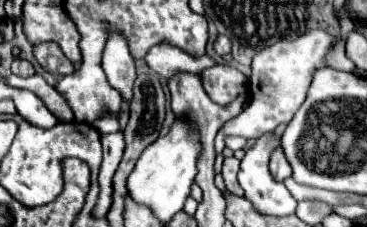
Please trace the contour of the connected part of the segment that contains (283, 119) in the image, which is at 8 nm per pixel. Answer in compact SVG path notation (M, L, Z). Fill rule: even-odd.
M314 29L308 31L292 41L278 41L266 49L262 49L254 59L252 59L252 75L250 75L250 101L246 109L230 119L222 129L218 131L216 137L216 155L222 153L224 149L224 137L226 135L240 135L246 139L258 139L266 133L272 133L278 125L286 125L292 121L294 113L300 109L308 95L308 87L312 83L312 77L318 69L326 67L326 55L332 49L336 37L332 37L326 31Z

